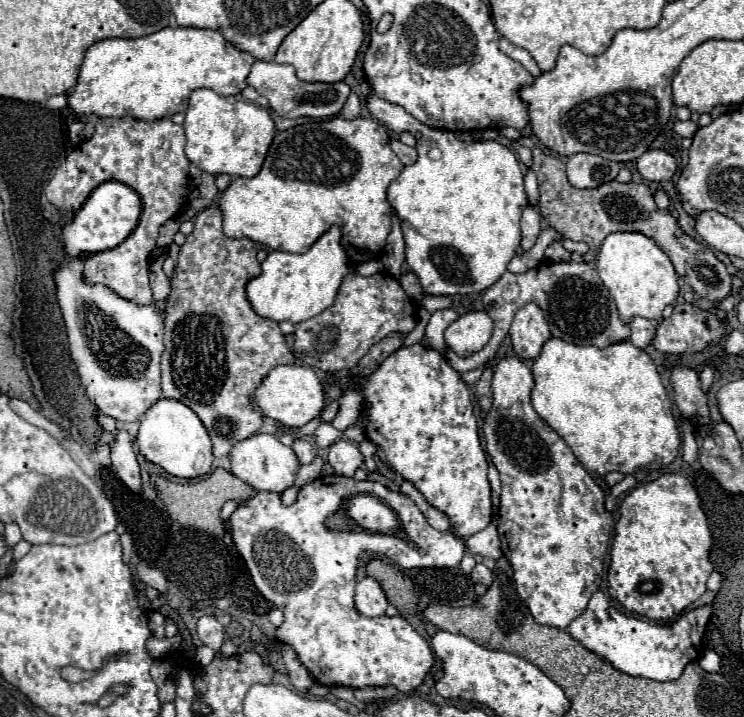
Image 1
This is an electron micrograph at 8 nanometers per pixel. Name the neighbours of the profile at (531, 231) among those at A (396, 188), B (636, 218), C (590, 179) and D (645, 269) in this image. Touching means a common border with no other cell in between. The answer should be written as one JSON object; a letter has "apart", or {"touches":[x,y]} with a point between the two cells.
{"A":{"touches":[519,224]},"B":{"touches":[539,212]},"C":"apart","D":"apart"}

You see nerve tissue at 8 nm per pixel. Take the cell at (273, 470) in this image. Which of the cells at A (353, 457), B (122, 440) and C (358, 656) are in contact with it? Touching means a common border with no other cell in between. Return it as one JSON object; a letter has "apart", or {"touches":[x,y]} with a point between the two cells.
{"A":"apart","B":"apart","C":{"touches":[269,491]}}

